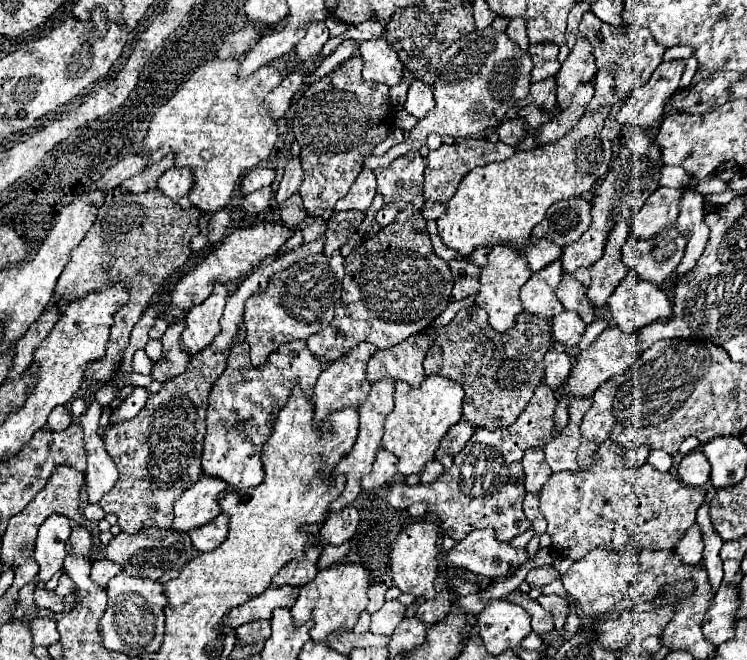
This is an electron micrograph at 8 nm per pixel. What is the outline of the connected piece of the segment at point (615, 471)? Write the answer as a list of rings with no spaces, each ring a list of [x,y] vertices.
[[[602,442],[598,448],[596,448],[596,460],[592,466],[588,466],[588,470],[578,470],[576,474],[572,472],[554,472],[550,476],[550,480],[544,484],[542,492],[540,492],[540,512],[544,514],[544,518],[548,520],[548,534],[552,538],[552,544],[550,544],[550,554],[552,556],[558,556],[558,558],[572,558],[572,560],[580,560],[584,558],[590,550],[594,548],[604,548],[604,550],[624,550],[630,542],[636,544],[636,550],[674,550],[680,542],[680,538],[692,528],[694,520],[696,520],[696,512],[698,508],[702,506],[704,502],[704,494],[706,490],[704,488],[692,488],[692,486],[684,486],[674,474],[670,472],[658,472],[654,470],[650,464],[644,464],[640,468],[628,468],[626,466],[626,456],[624,456],[624,448],[622,446],[616,446],[616,442]]]

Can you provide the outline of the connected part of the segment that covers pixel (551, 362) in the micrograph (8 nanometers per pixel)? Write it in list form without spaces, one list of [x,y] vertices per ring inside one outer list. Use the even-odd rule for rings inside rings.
[[[548,350],[546,356],[544,356],[544,382],[552,388],[552,390],[558,390],[564,380],[568,378],[570,374],[570,368],[572,368],[572,362],[568,358],[568,354],[562,354],[562,352],[556,352],[556,350]]]

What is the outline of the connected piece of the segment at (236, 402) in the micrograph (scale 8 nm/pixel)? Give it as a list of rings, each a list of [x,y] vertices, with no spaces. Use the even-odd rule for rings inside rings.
[[[296,340],[290,344],[282,344],[274,350],[268,362],[260,368],[254,368],[248,358],[248,344],[240,342],[230,348],[228,366],[222,376],[214,382],[214,388],[208,398],[206,412],[206,436],[202,450],[202,472],[212,478],[220,478],[228,484],[230,490],[254,488],[264,480],[264,470],[260,464],[260,454],[264,440],[272,428],[266,422],[274,422],[276,414],[288,402],[292,390],[296,386],[306,384],[306,396],[312,396],[312,388],[316,378],[322,372],[320,360],[306,348],[304,340]]]

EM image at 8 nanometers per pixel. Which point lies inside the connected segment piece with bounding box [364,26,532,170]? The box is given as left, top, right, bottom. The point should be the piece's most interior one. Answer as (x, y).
(479, 78)

